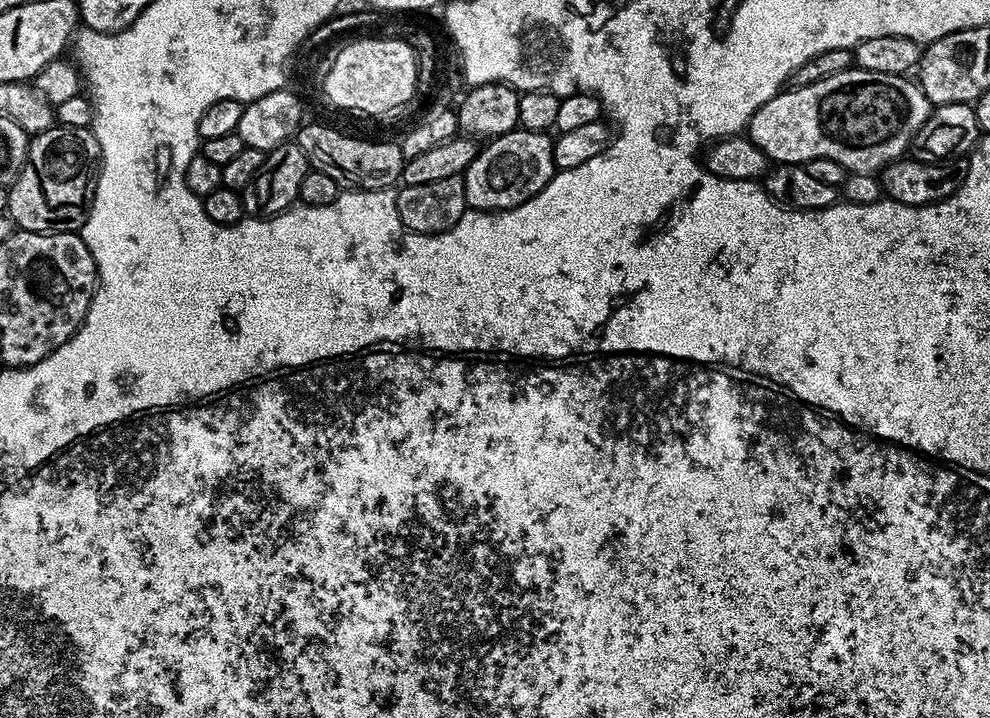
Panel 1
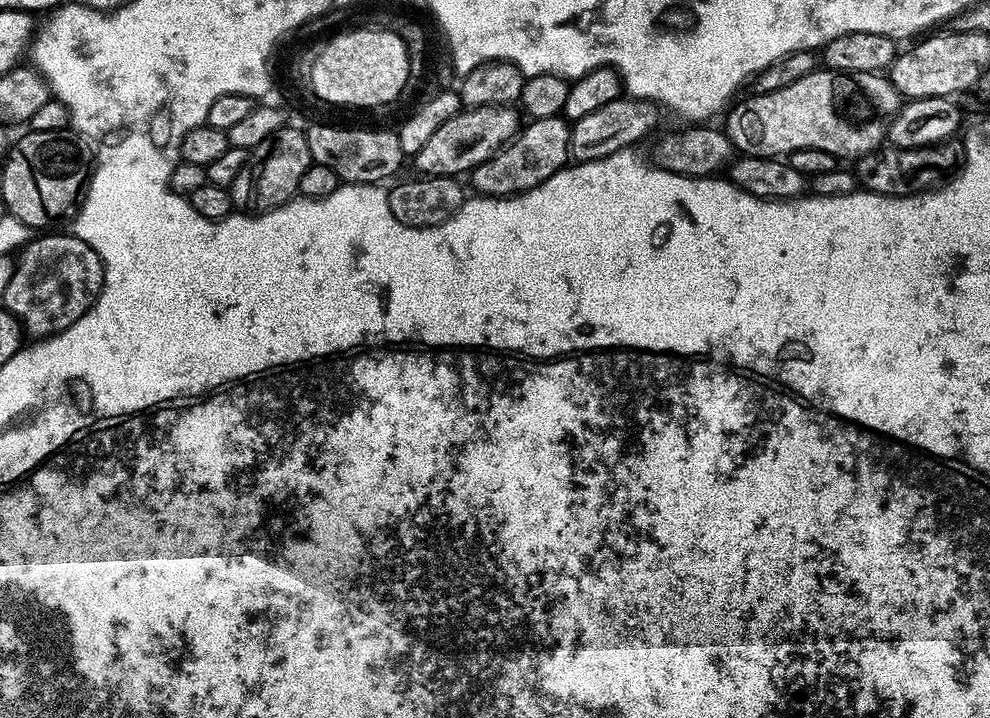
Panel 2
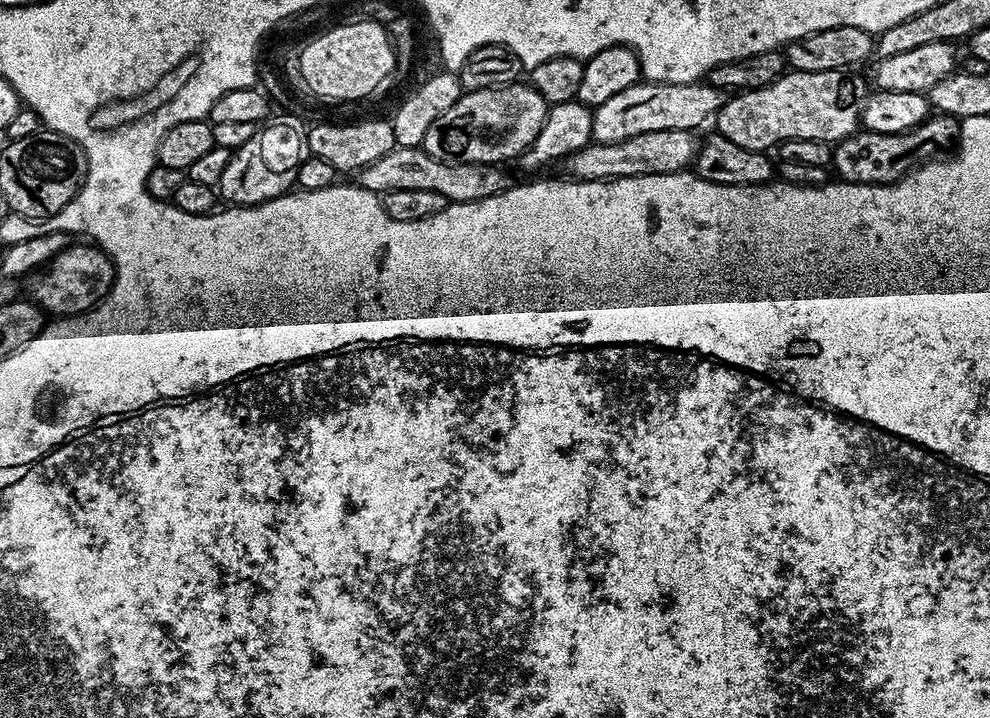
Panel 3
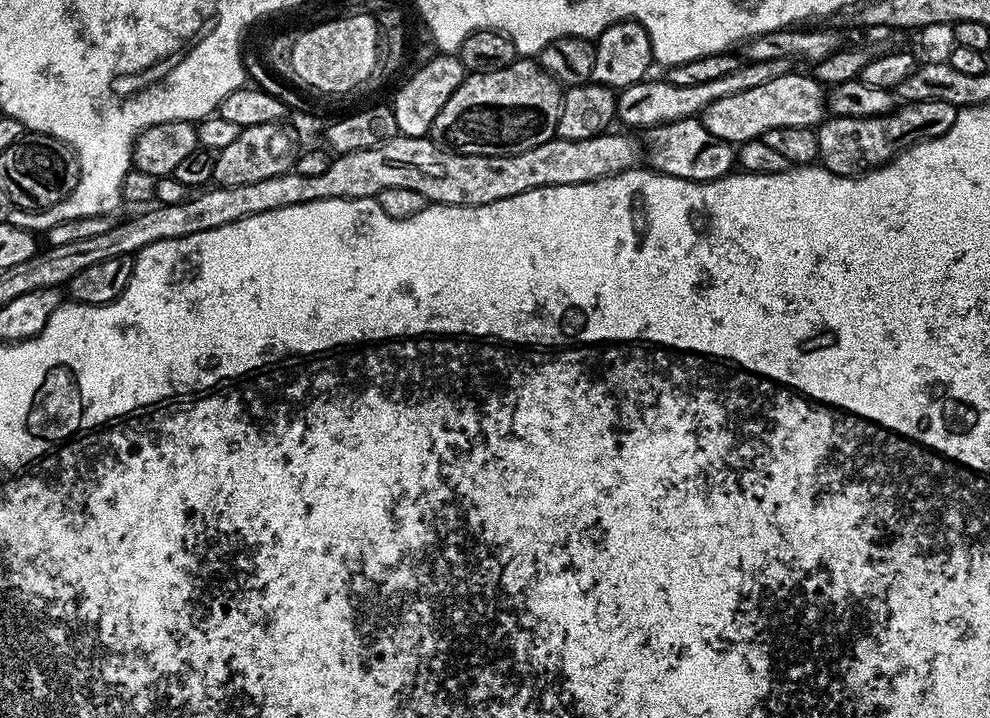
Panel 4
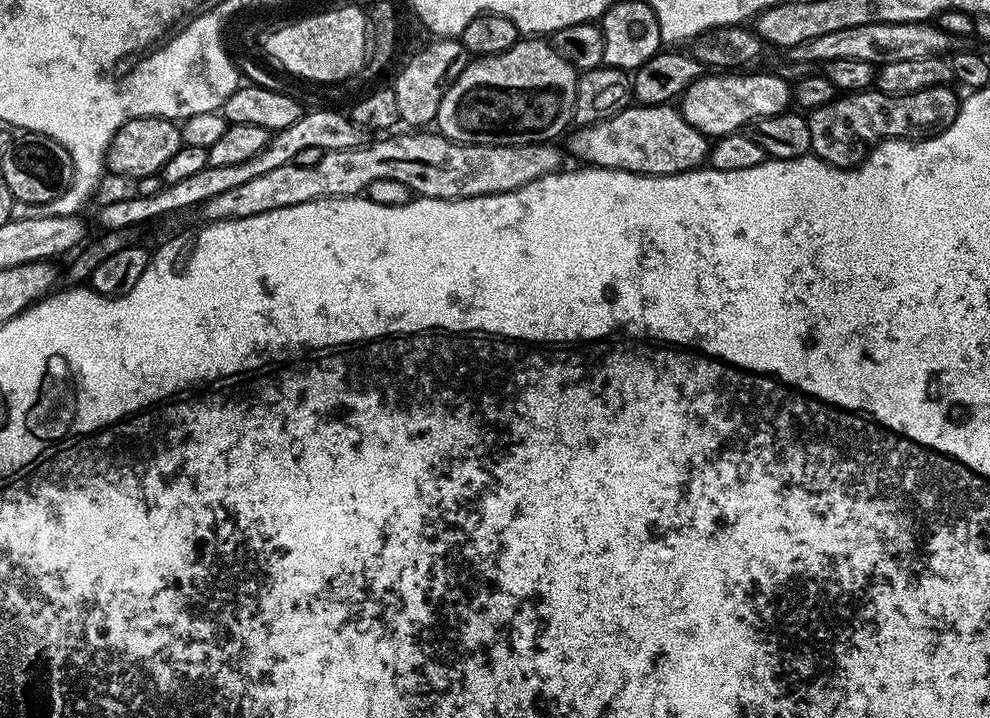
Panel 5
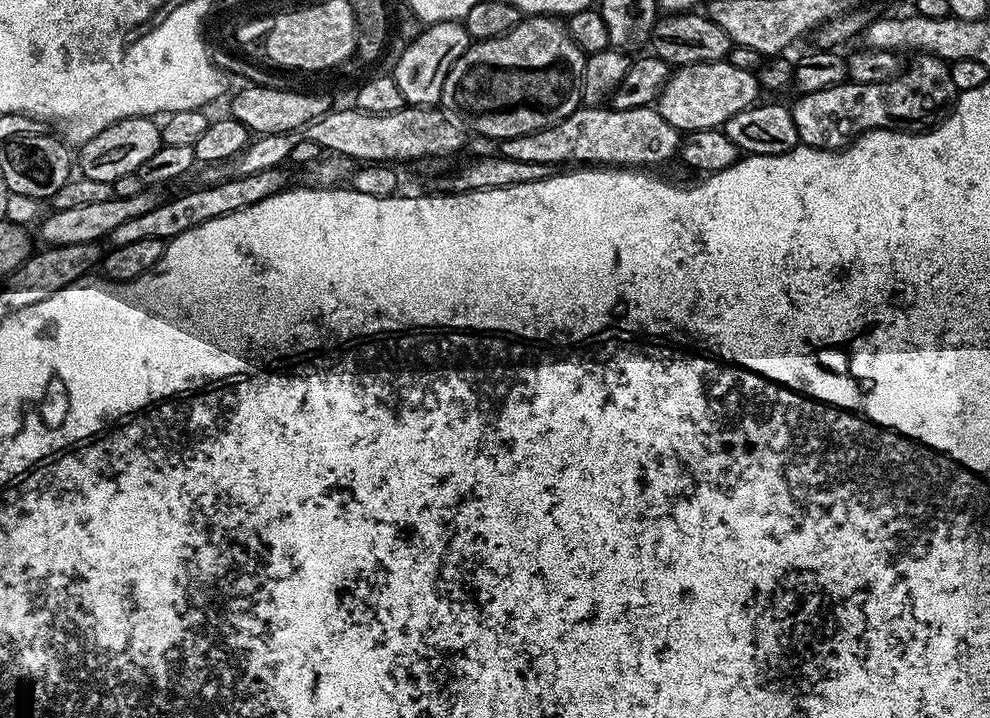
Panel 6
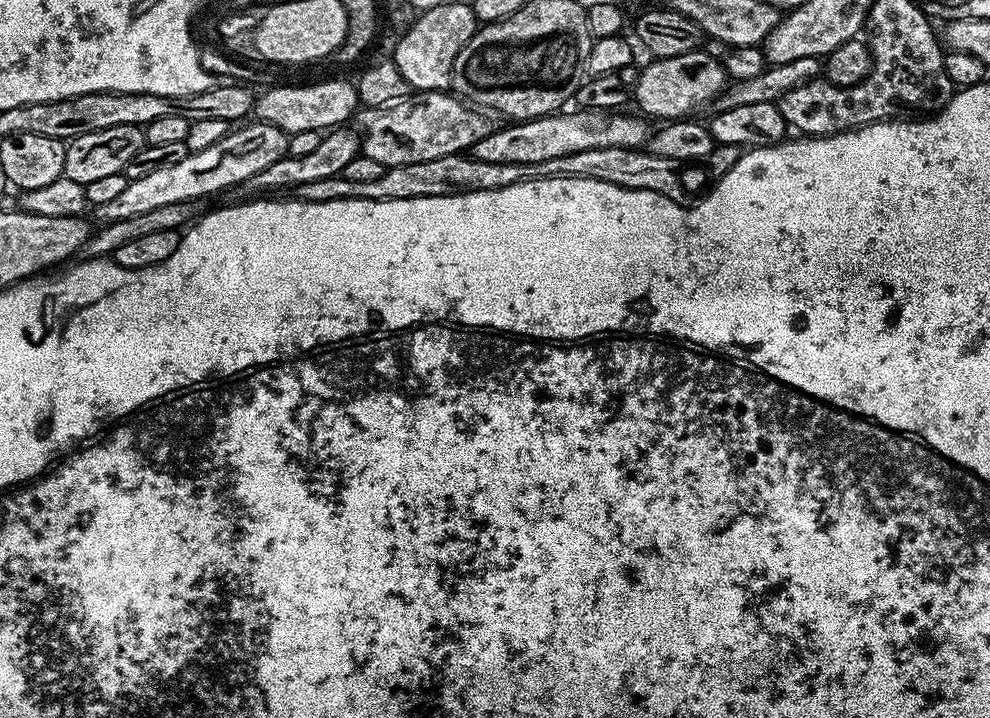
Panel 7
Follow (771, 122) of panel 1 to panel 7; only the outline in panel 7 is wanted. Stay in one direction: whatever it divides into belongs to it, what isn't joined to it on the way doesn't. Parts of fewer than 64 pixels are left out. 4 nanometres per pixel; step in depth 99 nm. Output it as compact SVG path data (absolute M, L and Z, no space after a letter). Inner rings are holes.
M703 50L674 58L656 58L648 63L652 64L639 69L634 104L645 117L657 116L660 122L691 117L703 104L711 105L726 87L723 63Z

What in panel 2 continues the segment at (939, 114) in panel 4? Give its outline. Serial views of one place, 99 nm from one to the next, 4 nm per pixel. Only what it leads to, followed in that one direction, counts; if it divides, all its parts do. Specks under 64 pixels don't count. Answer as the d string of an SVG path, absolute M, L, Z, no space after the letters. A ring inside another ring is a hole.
M953 138L932 148L893 148L881 146L855 161L854 171L859 187L865 192L887 196L909 196L915 192L927 194L931 188L954 179L964 169L963 139Z

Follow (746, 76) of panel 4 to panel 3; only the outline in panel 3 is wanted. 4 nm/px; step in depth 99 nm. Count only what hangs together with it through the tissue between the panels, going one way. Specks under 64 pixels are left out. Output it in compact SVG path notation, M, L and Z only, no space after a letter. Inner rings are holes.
M641 82L614 94L607 102L602 102L592 114L591 139L597 144L610 142L626 142L626 138L634 138L634 134L650 134L650 130L700 130L704 123L711 121L726 99L725 89L715 88L707 82L694 84L654 84Z

